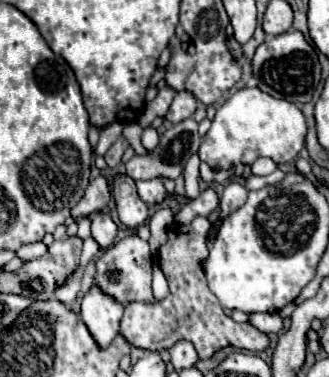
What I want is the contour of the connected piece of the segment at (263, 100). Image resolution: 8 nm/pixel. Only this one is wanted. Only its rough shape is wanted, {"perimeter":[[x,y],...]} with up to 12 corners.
{"perimeter":[[260,88],[218,108],[198,156],[218,172],[292,162],[304,114]]}

